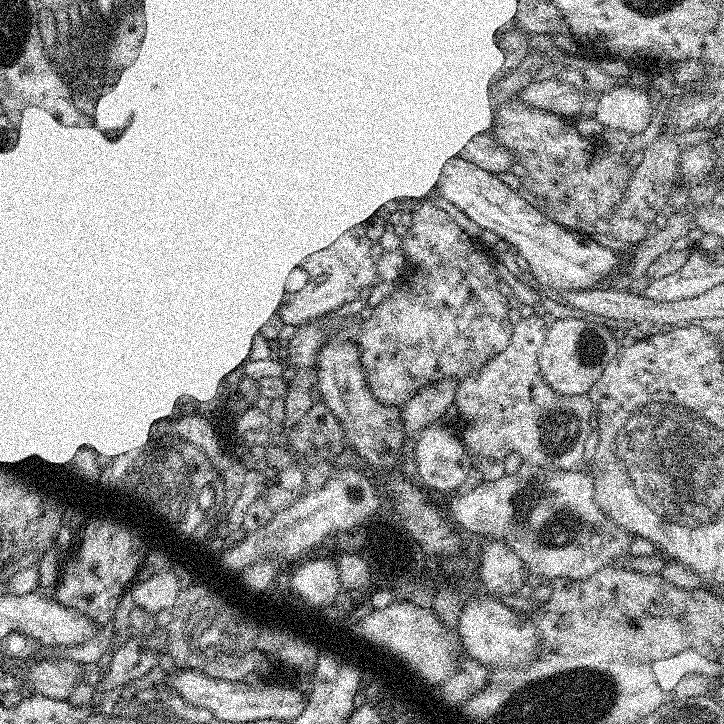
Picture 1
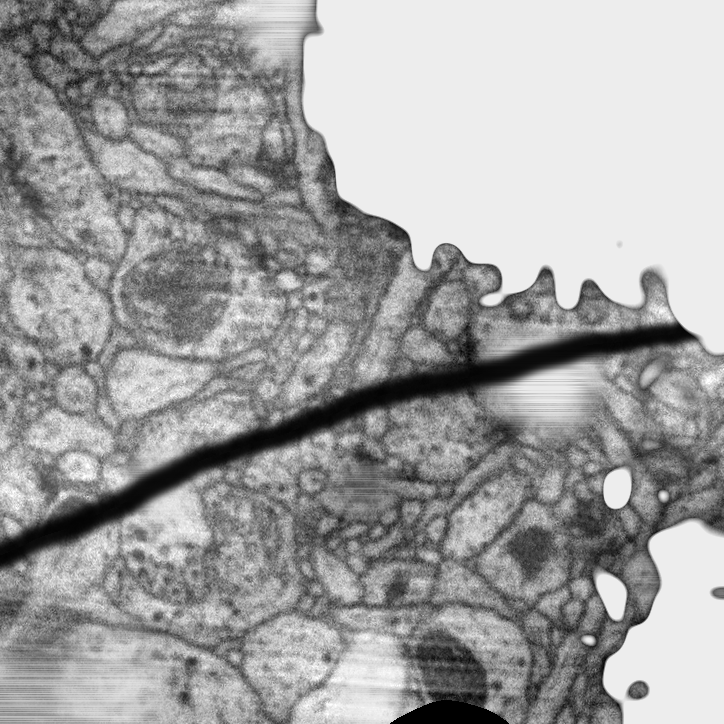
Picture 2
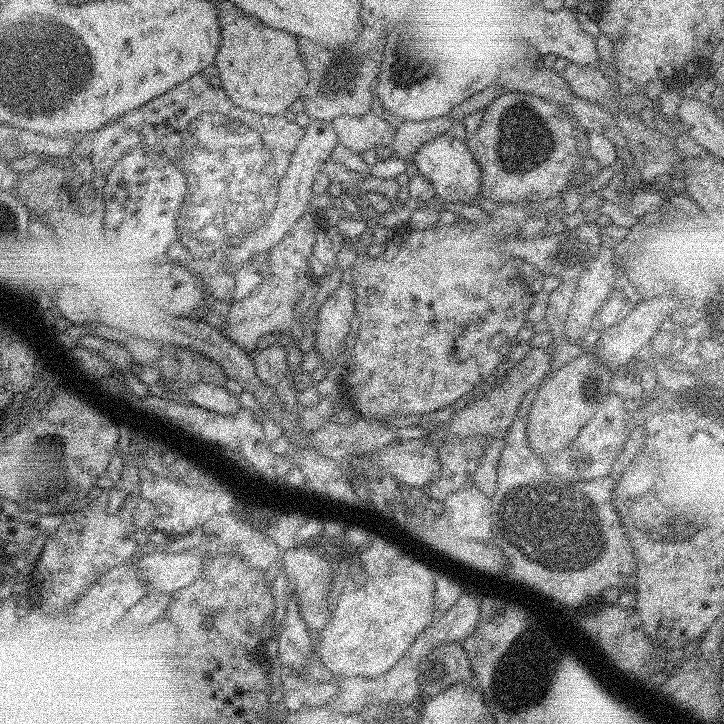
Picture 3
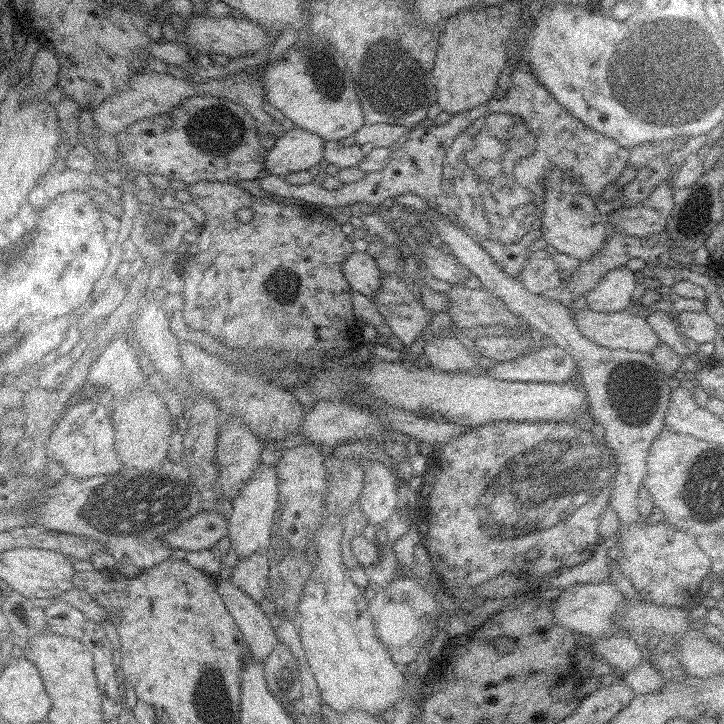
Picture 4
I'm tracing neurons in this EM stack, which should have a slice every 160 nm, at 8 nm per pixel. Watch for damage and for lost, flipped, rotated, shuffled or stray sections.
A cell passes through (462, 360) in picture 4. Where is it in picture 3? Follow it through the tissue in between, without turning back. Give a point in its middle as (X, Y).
(270, 365)

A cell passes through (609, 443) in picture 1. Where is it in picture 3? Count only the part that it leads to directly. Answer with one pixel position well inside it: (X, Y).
(686, 519)

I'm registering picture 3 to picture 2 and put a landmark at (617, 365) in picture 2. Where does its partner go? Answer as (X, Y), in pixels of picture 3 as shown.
(616, 324)

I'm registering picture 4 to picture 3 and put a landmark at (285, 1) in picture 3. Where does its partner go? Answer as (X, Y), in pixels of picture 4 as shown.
(436, 8)

